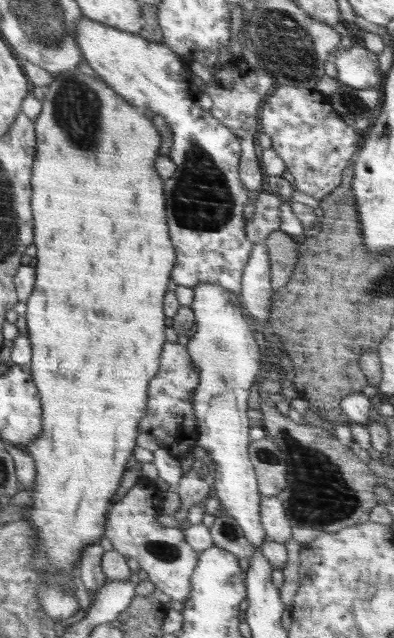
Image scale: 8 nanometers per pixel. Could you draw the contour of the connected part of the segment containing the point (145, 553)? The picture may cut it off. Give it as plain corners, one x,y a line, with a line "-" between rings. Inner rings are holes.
142,476
136,485
131,487
126,495
118,499
110,508
105,536
118,554
122,554
126,559
138,561
142,570
148,573
148,580
155,584
155,588
173,600
184,602
191,598
191,580
201,556
188,544
188,538
185,536
183,528
170,528
170,524
162,524
163,498
165,496
166,492
160,490
154,479

